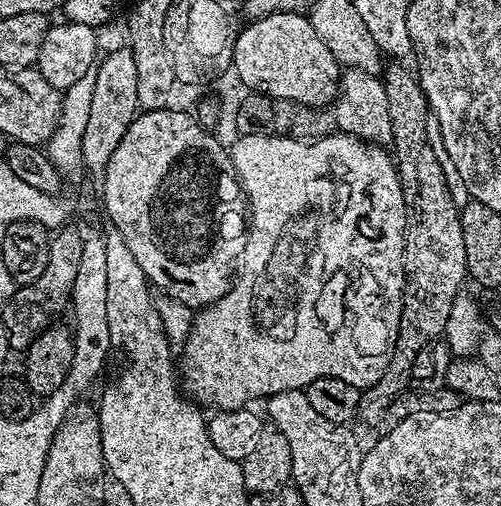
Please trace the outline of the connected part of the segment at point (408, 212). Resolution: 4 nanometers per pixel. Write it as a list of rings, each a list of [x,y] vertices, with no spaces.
[[[390,61],[383,70],[383,81],[387,88],[387,108],[391,111],[393,128],[392,149],[395,151],[397,176],[401,179],[403,200],[405,201],[405,291],[401,294],[401,319],[397,329],[396,357],[409,358],[413,350],[421,350],[425,342],[433,344],[444,335],[445,325],[451,316],[451,308],[462,293],[461,281],[466,281],[465,249],[463,248],[463,228],[461,211],[452,200],[447,188],[447,178],[443,167],[435,156],[427,136],[427,116],[429,102],[421,87],[421,80],[404,61]]]

